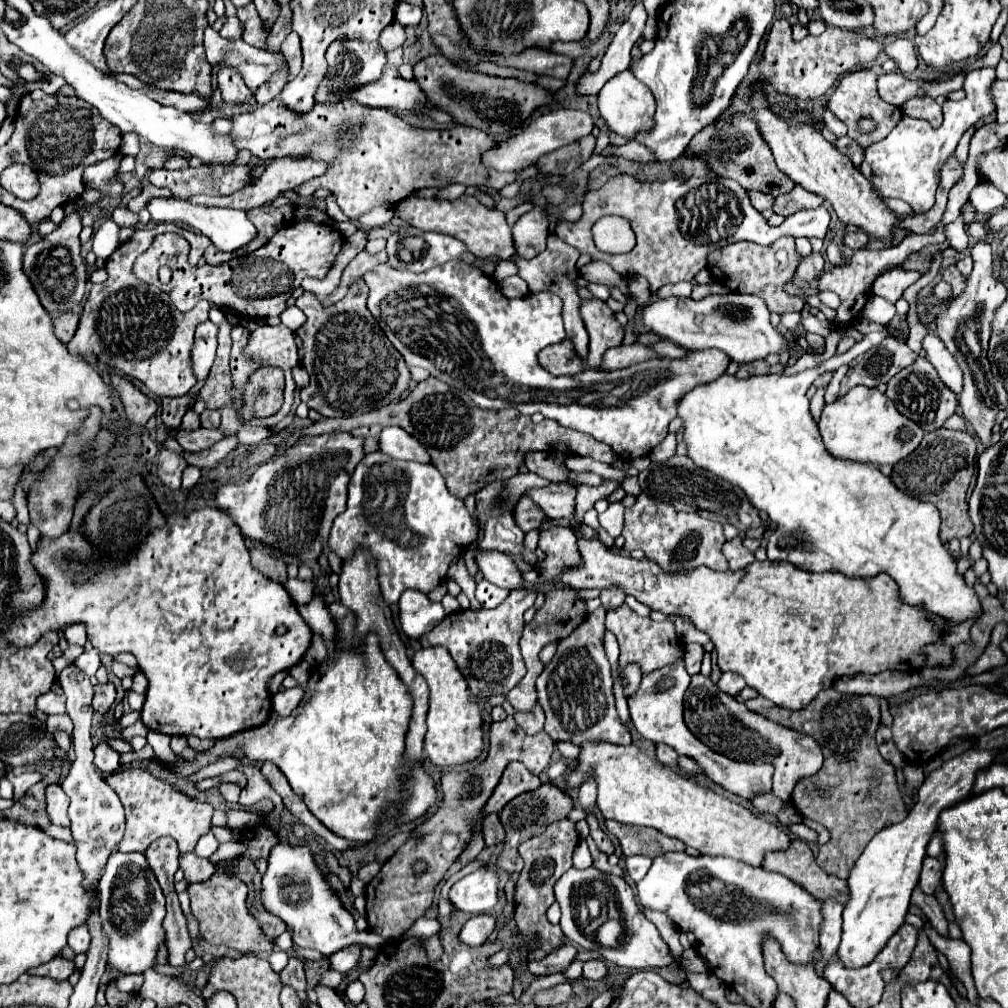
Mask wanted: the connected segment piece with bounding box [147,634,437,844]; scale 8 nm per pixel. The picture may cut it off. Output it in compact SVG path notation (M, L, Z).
M369 634L363 650L353 648L351 652L337 652L335 660L331 660L331 664L323 664L321 668L323 672L315 670L311 672L307 694L303 702L289 716L281 718L273 712L267 724L219 740L211 750L199 754L193 764L185 762L183 758L171 752L169 748L171 738L165 734L149 730L147 742L153 746L155 756L163 764L167 764L177 778L185 778L193 770L199 770L201 766L215 762L215 758L231 756L235 748L243 748L245 756L253 762L273 760L279 766L279 770L287 776L293 792L307 804L313 816L321 824L325 824L331 832L351 842L365 844L371 842L371 838L375 838L375 826L377 826L375 822L381 816L379 812L383 812L383 808L385 812L389 812L389 806L393 806L393 814L399 808L399 812L403 812L403 822L413 822L421 818L437 802L437 792L433 780L423 772L423 764L419 764L419 768L417 766L411 768L409 762L403 764L405 734L413 702L405 684L399 680L397 672L385 662L379 650L379 640L375 638L375 634Z

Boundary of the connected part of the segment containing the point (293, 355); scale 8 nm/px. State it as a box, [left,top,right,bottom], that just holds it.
[243,324,299,426]

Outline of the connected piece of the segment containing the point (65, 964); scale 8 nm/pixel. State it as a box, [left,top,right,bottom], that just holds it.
[27,956,73,982]

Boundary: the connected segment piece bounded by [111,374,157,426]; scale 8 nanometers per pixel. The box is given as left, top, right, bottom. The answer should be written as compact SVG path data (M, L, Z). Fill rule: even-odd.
M111 376L111 382L113 382L113 388L115 392L119 394L121 402L123 402L123 408L125 408L125 416L129 422L137 424L137 426L145 426L147 420L155 414L157 410L157 404L155 400L147 398L145 394L141 394L129 380L125 378L119 378L119 376Z

